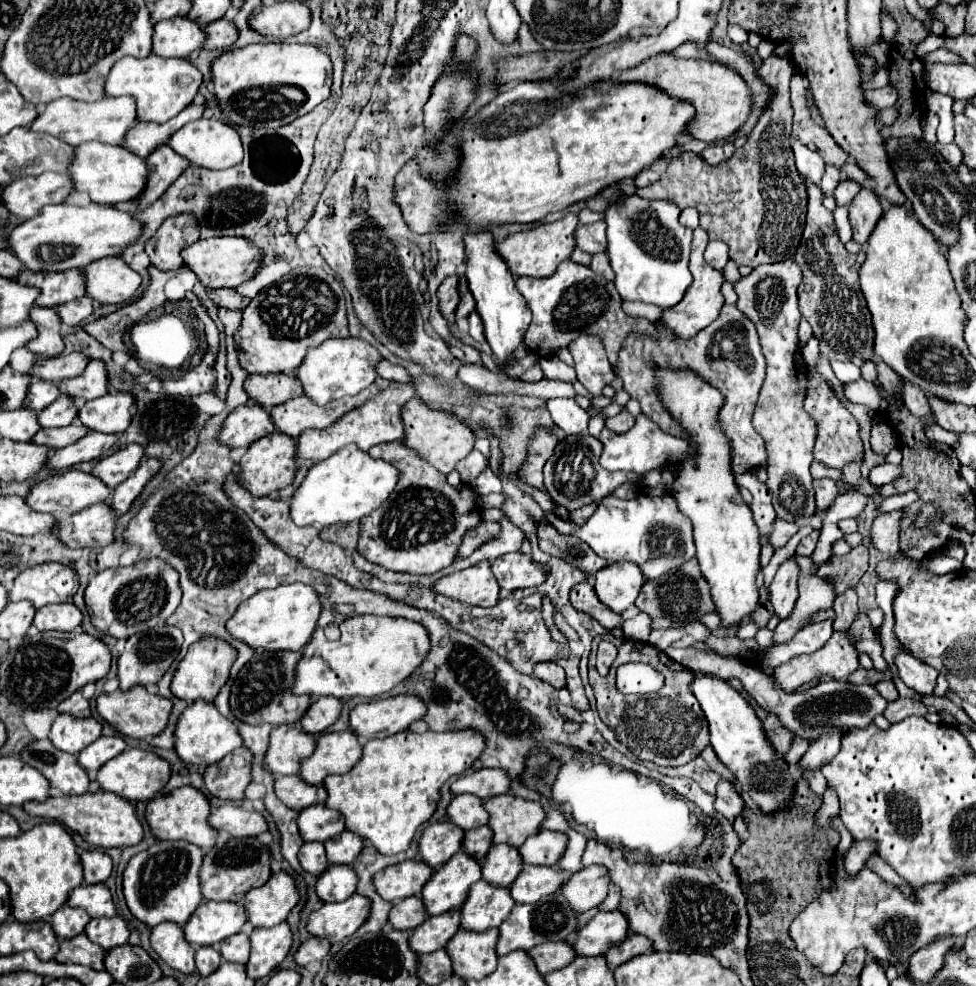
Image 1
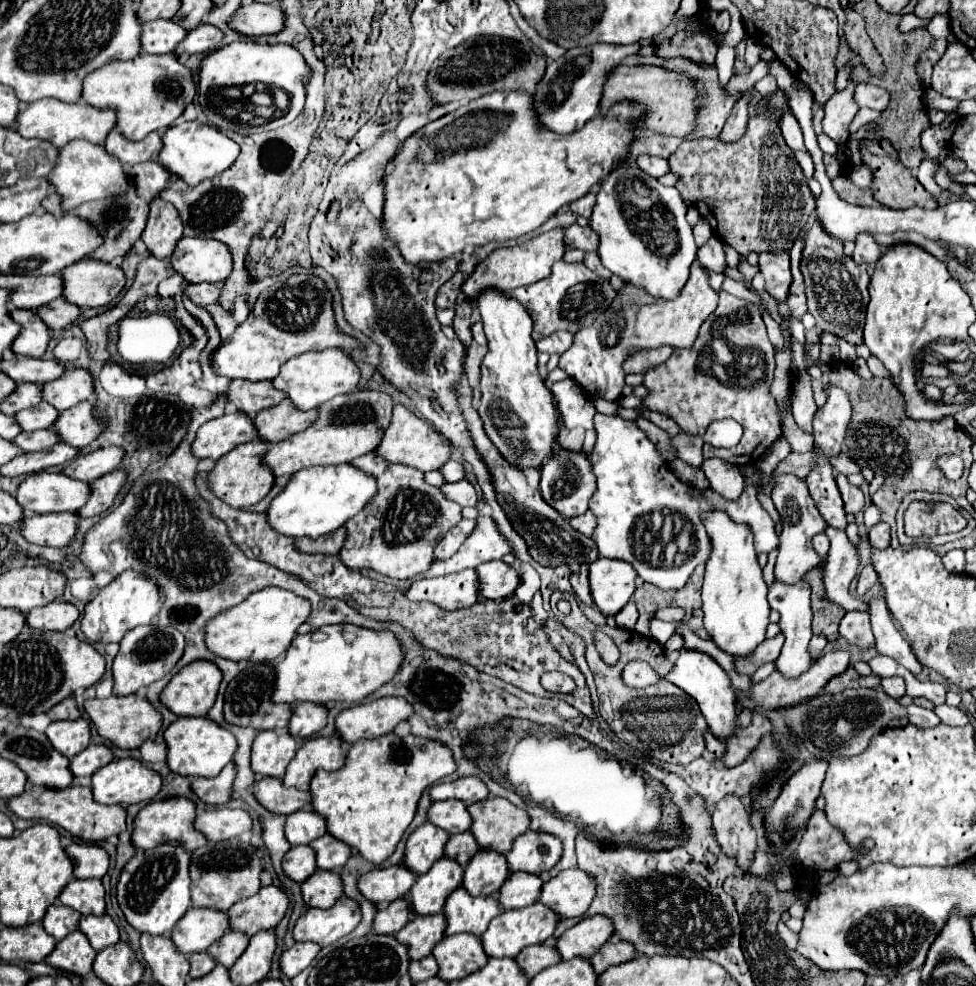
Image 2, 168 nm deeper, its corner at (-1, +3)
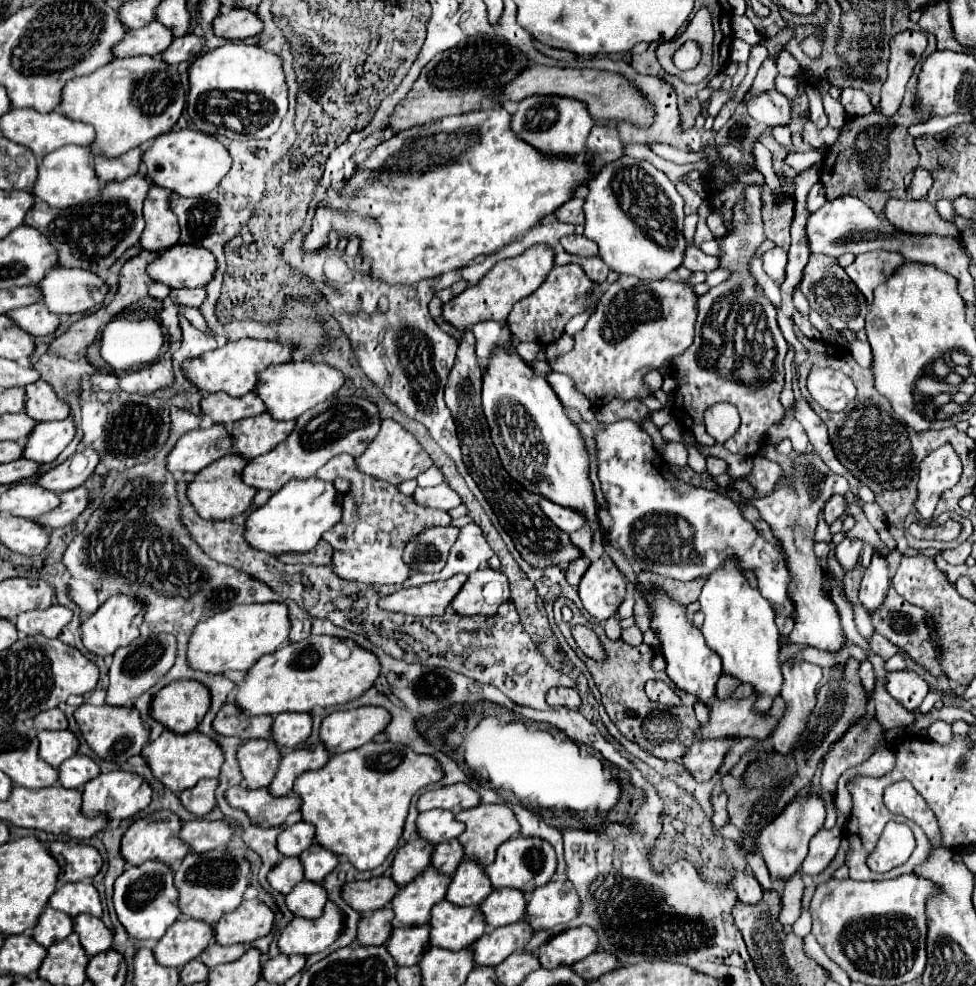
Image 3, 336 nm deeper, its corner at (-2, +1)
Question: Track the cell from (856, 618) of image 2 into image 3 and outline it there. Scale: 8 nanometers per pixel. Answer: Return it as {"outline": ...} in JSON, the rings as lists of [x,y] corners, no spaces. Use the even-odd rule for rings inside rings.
{"outline":[[[874,633],[874,635],[868,639],[868,645],[870,645],[870,651],[876,653],[876,655],[880,655],[882,659],[890,659],[894,653],[898,653],[898,647],[892,645],[886,637],[882,637],[882,635],[878,635],[878,633]]]}

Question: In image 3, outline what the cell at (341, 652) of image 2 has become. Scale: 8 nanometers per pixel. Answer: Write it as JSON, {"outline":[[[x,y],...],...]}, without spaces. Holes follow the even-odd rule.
{"outline":[[[312,635],[308,639],[302,639],[298,643],[284,643],[278,651],[262,657],[246,675],[244,681],[238,683],[238,693],[236,693],[236,703],[244,713],[250,715],[278,715],[284,711],[312,711],[314,707],[330,707],[330,705],[342,705],[348,701],[354,701],[362,697],[378,679],[380,675],[380,661],[378,657],[364,649],[358,647],[352,639],[338,639],[338,637],[328,637],[328,635]],[[344,643],[350,649],[350,655],[346,659],[340,659],[334,653],[334,645]]]}

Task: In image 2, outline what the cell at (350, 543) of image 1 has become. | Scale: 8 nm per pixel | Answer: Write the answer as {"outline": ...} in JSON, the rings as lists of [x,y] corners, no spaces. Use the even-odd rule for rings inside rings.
{"outline":[[[345,529],[331,531],[329,535],[321,535],[319,539],[295,539],[295,547],[301,553],[325,553],[337,555],[345,543]]]}

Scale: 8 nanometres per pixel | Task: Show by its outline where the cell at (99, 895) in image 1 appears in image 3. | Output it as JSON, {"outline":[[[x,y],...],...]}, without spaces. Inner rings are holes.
{"outline":[[[64,883],[50,897],[50,907],[76,917],[80,913],[90,913],[94,917],[102,917],[100,893],[92,883]]]}

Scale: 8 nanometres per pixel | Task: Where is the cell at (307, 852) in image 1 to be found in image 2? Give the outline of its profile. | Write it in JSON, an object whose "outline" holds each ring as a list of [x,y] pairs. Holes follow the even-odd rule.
{"outline":[[[291,847],[283,857],[283,871],[289,879],[303,883],[315,873],[315,855],[311,847]]]}

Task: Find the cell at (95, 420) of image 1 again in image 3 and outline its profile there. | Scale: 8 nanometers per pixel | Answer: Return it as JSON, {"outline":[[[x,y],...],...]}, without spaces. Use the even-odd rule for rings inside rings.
{"outline":[[[66,417],[62,421],[44,421],[34,427],[26,441],[26,459],[40,461],[40,463],[50,463],[54,461],[66,445],[76,435],[76,425],[72,417]]]}

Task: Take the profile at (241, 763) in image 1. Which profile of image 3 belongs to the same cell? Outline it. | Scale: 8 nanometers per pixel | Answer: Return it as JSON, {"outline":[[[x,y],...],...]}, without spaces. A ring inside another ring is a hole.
{"outline":[[[206,779],[198,781],[198,785],[186,789],[180,793],[180,801],[184,807],[194,815],[206,815],[216,807],[216,789],[220,781],[218,779]]]}

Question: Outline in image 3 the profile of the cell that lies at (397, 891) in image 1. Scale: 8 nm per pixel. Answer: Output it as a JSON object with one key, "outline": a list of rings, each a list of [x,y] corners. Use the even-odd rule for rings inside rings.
{"outline":[[[372,877],[368,881],[352,881],[342,887],[344,901],[354,907],[358,913],[370,913],[382,907],[388,907],[400,887],[392,877]]]}

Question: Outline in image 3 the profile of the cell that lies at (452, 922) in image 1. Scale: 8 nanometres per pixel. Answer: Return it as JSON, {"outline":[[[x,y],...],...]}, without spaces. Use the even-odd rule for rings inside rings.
{"outline":[[[414,925],[394,929],[386,947],[400,967],[418,965],[426,949],[430,947],[430,925]]]}

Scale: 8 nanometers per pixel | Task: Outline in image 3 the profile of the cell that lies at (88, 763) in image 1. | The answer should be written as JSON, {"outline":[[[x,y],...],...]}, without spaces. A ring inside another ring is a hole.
{"outline":[[[74,755],[58,769],[60,769],[60,783],[68,789],[82,789],[90,779],[100,775],[100,767],[88,755]]]}

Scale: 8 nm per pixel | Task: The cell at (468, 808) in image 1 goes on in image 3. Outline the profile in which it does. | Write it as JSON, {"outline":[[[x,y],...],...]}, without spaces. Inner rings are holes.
{"outline":[[[448,809],[424,811],[418,815],[416,825],[418,825],[418,835],[422,835],[424,839],[428,839],[434,845],[448,841],[448,839],[456,839],[466,829],[462,823],[456,821],[454,813]]]}

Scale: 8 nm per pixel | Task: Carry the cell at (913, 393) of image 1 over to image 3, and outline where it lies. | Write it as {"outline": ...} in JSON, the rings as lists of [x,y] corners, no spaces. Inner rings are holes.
{"outline":[[[854,341],[850,345],[852,357],[856,359],[856,363],[864,369],[872,369],[872,351],[870,351],[870,343],[868,341]]]}

